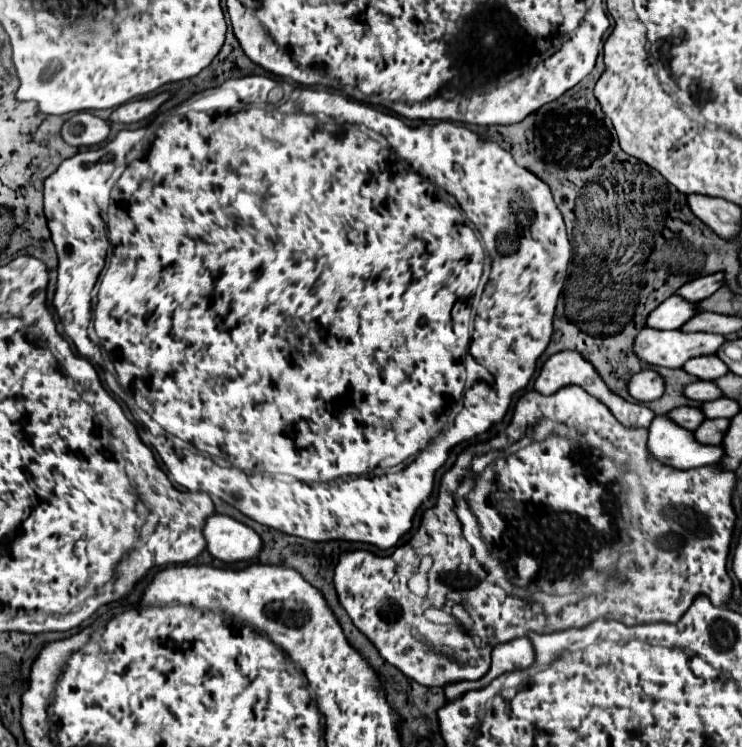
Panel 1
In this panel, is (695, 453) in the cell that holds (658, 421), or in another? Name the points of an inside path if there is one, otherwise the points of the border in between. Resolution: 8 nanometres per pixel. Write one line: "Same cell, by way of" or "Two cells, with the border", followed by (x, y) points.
Same cell, by way of (676, 444)

